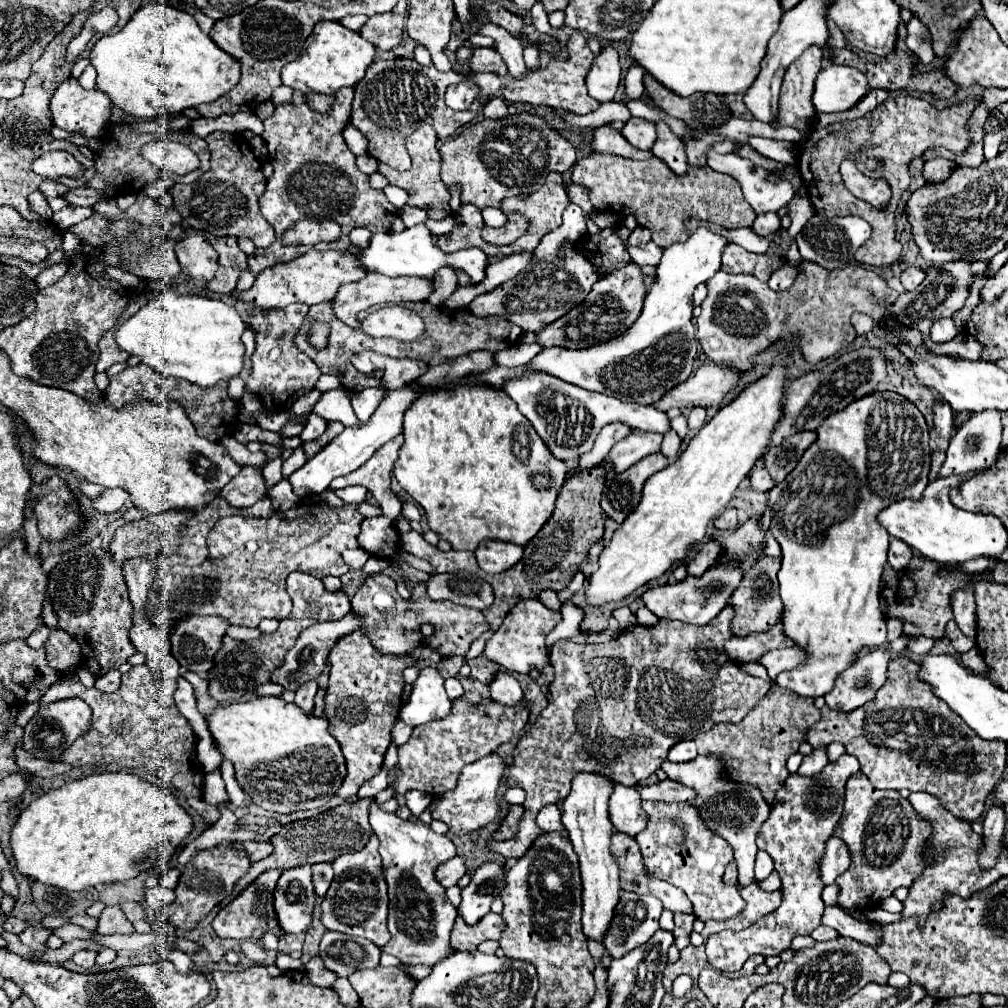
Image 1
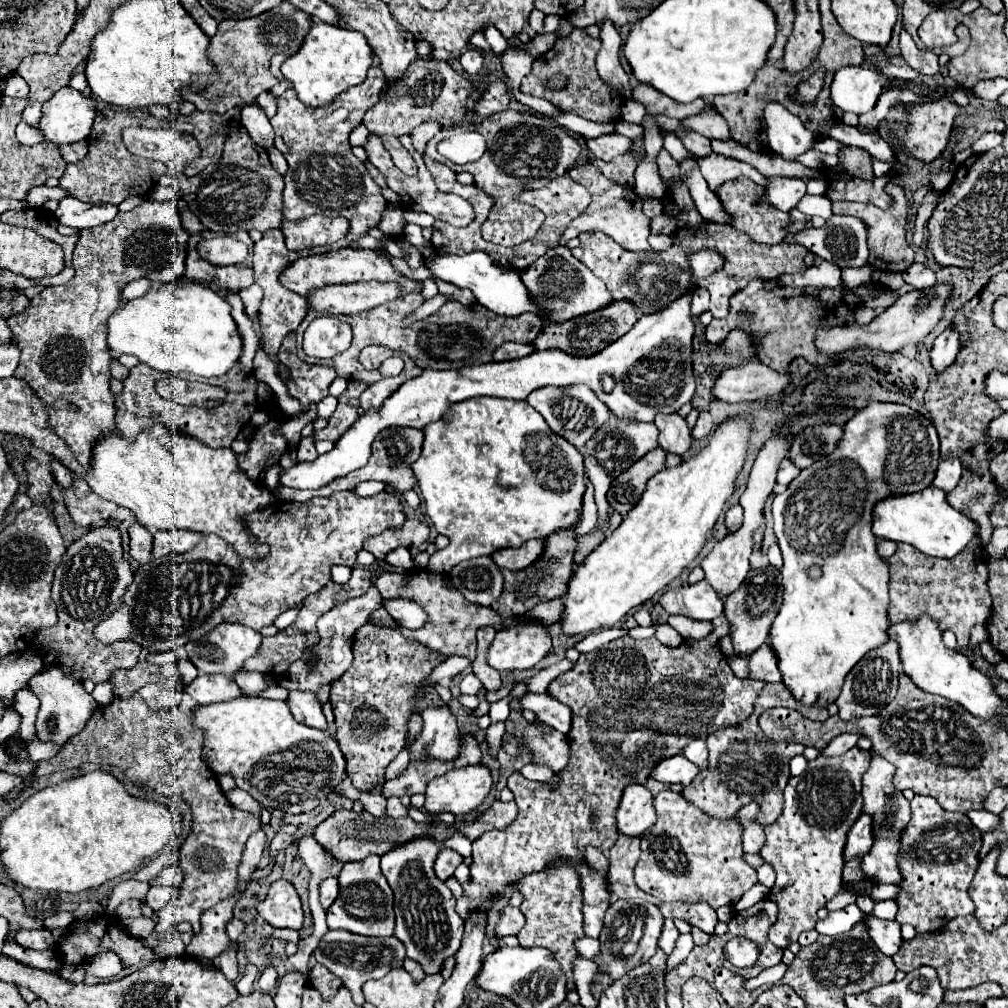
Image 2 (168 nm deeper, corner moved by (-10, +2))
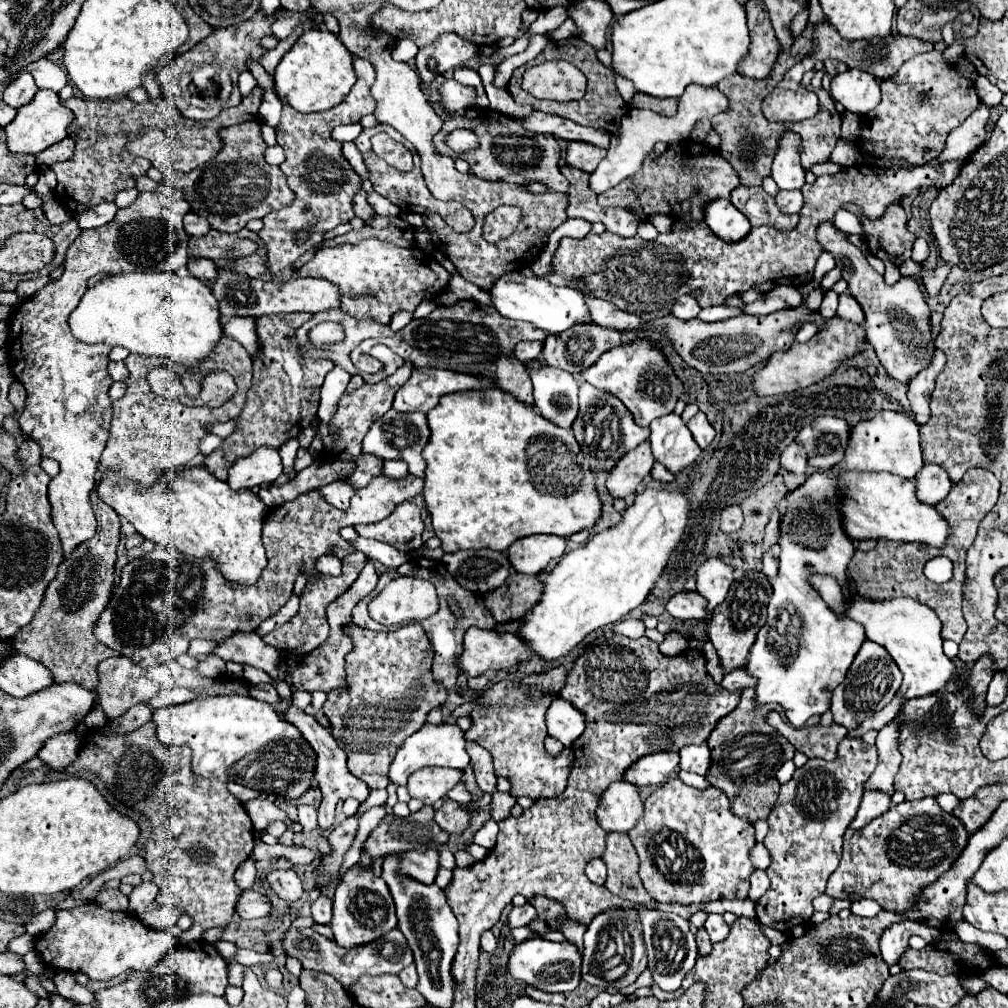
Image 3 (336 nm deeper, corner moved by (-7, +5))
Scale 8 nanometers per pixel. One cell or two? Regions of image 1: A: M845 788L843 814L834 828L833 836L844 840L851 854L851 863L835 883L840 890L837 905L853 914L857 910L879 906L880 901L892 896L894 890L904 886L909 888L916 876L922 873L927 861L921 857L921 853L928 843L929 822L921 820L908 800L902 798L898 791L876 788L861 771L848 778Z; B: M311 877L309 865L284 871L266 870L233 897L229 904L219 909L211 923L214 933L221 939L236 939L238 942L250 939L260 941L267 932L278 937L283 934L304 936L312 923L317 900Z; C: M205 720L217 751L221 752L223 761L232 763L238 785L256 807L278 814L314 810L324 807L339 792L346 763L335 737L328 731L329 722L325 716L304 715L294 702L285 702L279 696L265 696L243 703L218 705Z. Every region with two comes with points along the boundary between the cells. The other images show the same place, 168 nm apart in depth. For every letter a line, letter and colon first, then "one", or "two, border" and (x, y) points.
A: one
B: two, border (282, 871), (273, 889), (272, 907), (276, 922), (285, 933)
C: one

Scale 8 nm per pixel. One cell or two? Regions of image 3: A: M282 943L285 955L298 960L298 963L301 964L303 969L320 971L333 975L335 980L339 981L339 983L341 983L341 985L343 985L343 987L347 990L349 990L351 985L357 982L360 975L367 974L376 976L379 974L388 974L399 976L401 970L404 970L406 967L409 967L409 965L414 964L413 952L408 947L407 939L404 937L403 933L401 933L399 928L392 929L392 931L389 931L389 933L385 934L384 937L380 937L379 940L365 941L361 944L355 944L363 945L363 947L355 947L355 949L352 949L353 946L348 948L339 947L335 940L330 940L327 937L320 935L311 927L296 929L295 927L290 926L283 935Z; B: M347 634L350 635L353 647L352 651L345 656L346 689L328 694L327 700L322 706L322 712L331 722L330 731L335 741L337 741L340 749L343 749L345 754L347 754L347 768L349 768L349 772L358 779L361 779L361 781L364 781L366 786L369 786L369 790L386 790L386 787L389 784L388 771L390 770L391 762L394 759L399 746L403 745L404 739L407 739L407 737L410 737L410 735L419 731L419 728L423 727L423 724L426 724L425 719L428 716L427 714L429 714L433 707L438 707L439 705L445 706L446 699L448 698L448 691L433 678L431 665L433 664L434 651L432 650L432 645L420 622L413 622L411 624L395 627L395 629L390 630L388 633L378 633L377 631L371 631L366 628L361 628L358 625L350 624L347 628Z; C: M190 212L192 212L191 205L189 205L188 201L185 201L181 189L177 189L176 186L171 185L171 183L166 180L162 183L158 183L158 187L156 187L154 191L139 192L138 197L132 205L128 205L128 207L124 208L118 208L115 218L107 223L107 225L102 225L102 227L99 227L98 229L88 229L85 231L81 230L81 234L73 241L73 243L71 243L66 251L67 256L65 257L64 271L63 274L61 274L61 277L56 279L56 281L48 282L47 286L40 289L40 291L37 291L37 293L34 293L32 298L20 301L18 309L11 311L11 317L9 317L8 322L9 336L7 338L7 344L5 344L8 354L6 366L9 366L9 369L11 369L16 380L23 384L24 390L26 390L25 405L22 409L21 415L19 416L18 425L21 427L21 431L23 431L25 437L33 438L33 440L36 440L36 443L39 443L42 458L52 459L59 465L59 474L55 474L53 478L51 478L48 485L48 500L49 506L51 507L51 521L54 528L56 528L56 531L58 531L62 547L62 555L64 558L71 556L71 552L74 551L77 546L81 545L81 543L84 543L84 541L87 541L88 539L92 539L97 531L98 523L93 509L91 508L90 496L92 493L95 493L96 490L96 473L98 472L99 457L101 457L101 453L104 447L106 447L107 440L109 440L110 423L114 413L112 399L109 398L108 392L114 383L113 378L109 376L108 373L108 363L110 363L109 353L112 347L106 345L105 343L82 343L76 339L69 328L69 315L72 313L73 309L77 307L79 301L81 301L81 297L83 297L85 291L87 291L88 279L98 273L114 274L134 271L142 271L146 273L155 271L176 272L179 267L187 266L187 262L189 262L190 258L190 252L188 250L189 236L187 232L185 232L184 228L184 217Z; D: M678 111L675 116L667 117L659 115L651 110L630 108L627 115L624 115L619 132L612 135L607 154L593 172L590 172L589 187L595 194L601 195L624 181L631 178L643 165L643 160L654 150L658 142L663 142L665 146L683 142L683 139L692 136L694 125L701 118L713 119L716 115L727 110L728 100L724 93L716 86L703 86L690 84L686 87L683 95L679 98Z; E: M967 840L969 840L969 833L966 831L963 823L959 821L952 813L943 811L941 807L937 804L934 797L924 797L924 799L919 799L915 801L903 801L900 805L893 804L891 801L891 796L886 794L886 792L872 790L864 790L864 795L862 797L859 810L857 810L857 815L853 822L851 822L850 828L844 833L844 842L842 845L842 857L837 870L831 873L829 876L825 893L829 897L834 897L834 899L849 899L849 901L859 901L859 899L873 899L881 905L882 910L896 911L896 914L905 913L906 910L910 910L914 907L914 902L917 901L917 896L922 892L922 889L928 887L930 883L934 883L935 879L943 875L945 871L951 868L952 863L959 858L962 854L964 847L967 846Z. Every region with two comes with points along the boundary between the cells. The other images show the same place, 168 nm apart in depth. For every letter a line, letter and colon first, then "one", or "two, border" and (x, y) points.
A: one
B: one
C: one
D: one
E: two, border (892, 803), (888, 809), (870, 820), (860, 829), (850, 828)

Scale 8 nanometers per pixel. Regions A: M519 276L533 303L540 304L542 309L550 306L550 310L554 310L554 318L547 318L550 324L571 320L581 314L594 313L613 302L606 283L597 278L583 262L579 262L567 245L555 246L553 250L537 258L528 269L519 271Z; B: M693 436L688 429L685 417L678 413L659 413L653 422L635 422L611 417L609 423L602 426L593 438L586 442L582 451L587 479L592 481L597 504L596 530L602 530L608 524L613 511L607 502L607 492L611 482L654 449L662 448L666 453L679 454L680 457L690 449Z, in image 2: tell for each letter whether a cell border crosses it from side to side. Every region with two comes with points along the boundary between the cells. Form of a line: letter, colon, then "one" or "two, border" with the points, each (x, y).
A: one
B: two, border (653, 420), (658, 431), (659, 447)

